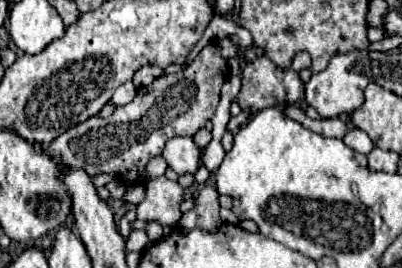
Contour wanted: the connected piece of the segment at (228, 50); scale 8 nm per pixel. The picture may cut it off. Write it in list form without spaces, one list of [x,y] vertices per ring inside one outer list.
[[[224,38],[217,41],[216,45],[219,52],[226,60],[236,57],[236,47],[229,38]]]

